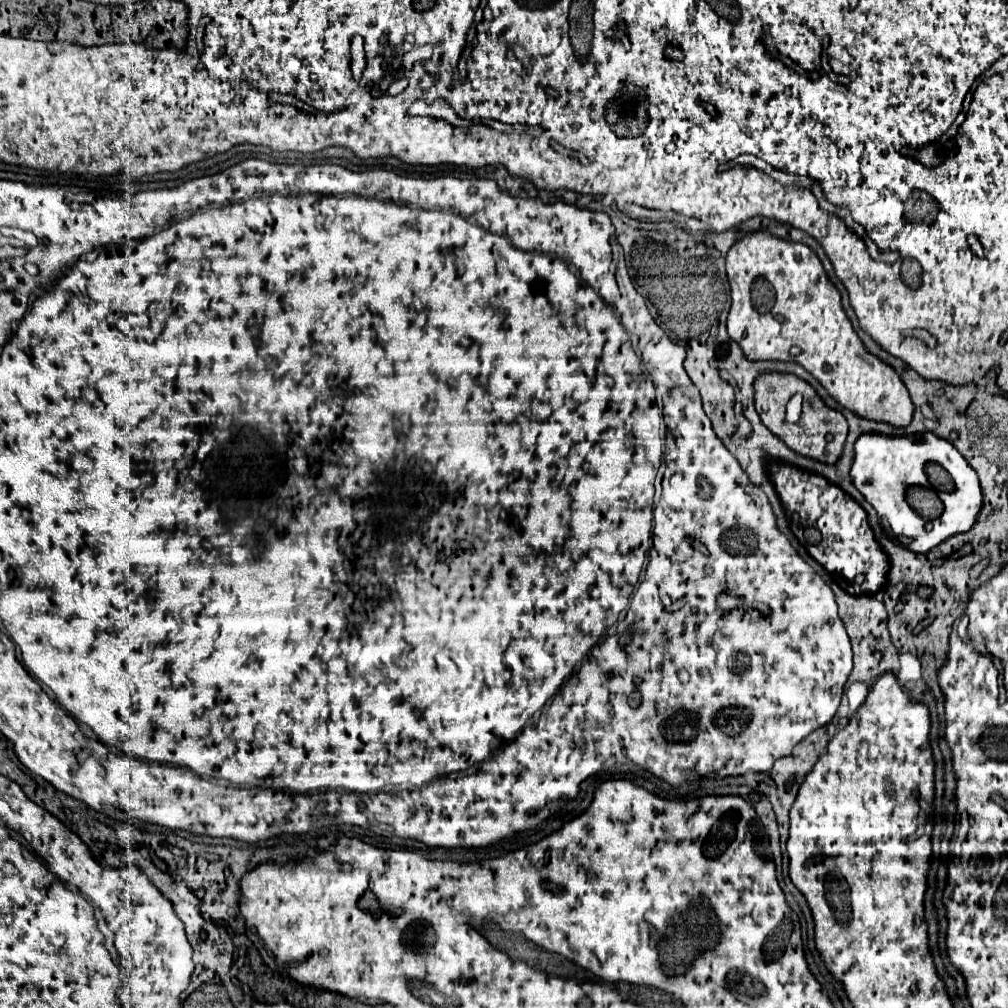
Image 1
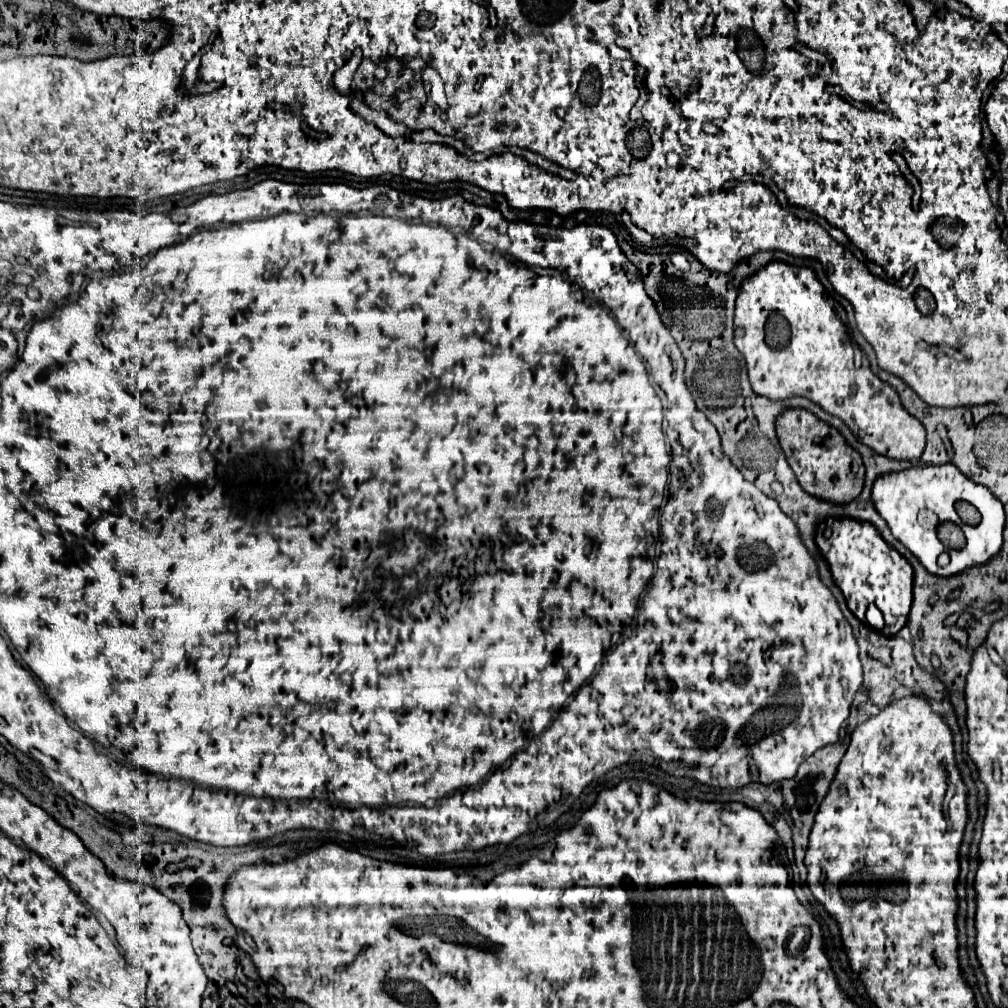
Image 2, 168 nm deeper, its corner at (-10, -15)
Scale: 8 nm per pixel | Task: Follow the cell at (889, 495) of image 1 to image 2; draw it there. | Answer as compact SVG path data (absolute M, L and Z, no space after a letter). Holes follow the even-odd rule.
M918 464L900 472L888 472L884 476L878 476L874 480L872 486L872 502L876 512L886 520L888 528L892 530L892 536L896 540L900 540L920 562L922 566L930 572L930 574L940 574L940 576L950 576L950 574L958 574L966 568L978 566L988 562L990 558L994 558L1002 546L1002 530L1004 530L1004 508L1002 502L984 486L968 480L954 464L940 464L940 466L932 466L932 464ZM956 500L966 500L970 504L974 504L980 512L980 524L976 526L968 526L960 520L960 516L954 510L954 502ZM926 508L930 512L934 512L940 520L952 520L956 522L964 536L966 536L966 544L960 550L950 550L952 558L948 566L938 566L936 560L940 556L940 552L944 550L942 542L936 538L936 532L930 528L924 528L918 522L918 512Z

